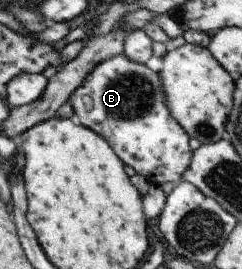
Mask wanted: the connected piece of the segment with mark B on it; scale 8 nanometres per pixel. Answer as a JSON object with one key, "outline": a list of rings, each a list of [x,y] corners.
{"outline":[[[122,54],[108,57],[90,69],[90,73],[70,95],[68,103],[75,122],[102,137],[122,164],[130,166],[149,184],[161,186],[162,183],[169,182],[176,185],[181,180],[182,171],[185,171],[190,163],[189,138],[186,131],[182,131],[182,127],[179,127],[166,111],[162,87],[158,85],[158,73],[150,71],[144,64],[126,59]]]}

